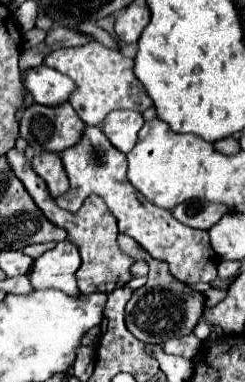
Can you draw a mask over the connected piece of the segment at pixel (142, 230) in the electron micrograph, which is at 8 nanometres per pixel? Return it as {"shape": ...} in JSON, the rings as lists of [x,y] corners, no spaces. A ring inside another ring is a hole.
{"shape":[[[86,127],[84,141],[80,141],[80,145],[74,145],[72,149],[66,149],[66,153],[60,155],[70,179],[70,189],[60,199],[56,199],[58,207],[74,213],[82,207],[88,195],[96,193],[106,201],[108,209],[116,217],[120,233],[130,235],[134,241],[138,241],[154,259],[166,261],[170,265],[170,273],[178,281],[192,285],[200,281],[210,283],[216,279],[218,259],[216,253],[212,251],[208,231],[196,231],[174,219],[170,211],[150,205],[146,197],[138,189],[134,189],[126,177],[128,169],[126,155],[112,147],[98,127]]]}

